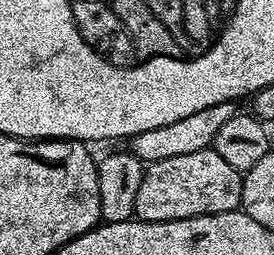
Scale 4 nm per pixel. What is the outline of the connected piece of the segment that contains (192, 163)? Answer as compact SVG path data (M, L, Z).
M214 149L170 156L170 160L158 160L145 169L142 188L138 188L135 217L142 222L169 222L238 210L243 183L241 171L230 168Z

